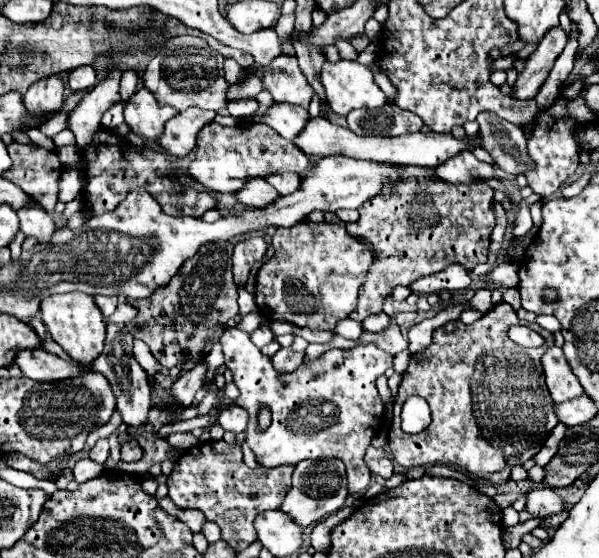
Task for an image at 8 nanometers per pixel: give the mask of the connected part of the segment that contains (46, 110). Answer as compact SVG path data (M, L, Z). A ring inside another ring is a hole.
M61 74L43 76L23 96L27 112L37 116L49 116L57 112L63 104L65 88L67 88L67 76L61 76Z

